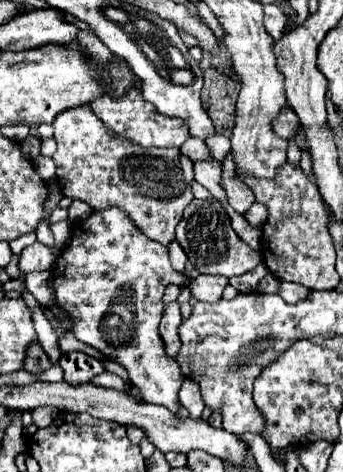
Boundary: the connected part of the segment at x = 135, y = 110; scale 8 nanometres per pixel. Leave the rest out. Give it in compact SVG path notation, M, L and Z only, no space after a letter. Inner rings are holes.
M131 88L131 92L125 92L119 98L103 94L97 100L93 100L89 106L93 108L93 114L97 114L101 118L101 122L105 122L105 126L109 126L119 136L125 136L127 140L133 140L135 144L141 144L145 148L151 148L151 146L179 148L189 138L189 126L185 124L185 120L159 114L157 108L153 108L153 104L143 100L141 90L137 90L137 88Z

